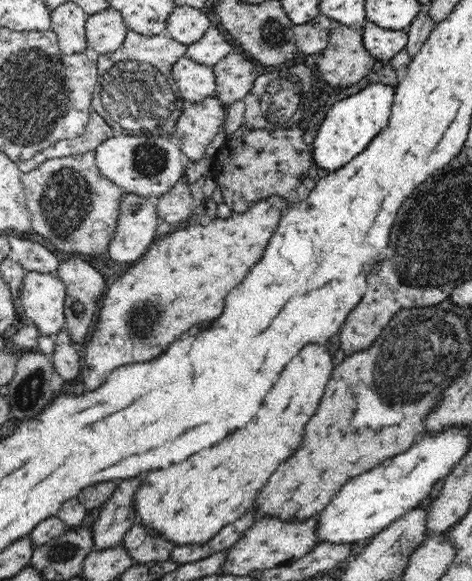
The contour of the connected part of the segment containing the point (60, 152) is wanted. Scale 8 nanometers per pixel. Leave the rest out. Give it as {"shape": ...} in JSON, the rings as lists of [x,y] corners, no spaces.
{"shape":[[[93,111],[83,135],[58,141],[54,145],[40,150],[32,159],[18,162],[17,166],[21,172],[28,173],[48,159],[94,152],[98,146],[102,145],[104,141],[112,139],[112,137],[115,137],[115,134],[108,122],[96,111]]]}

